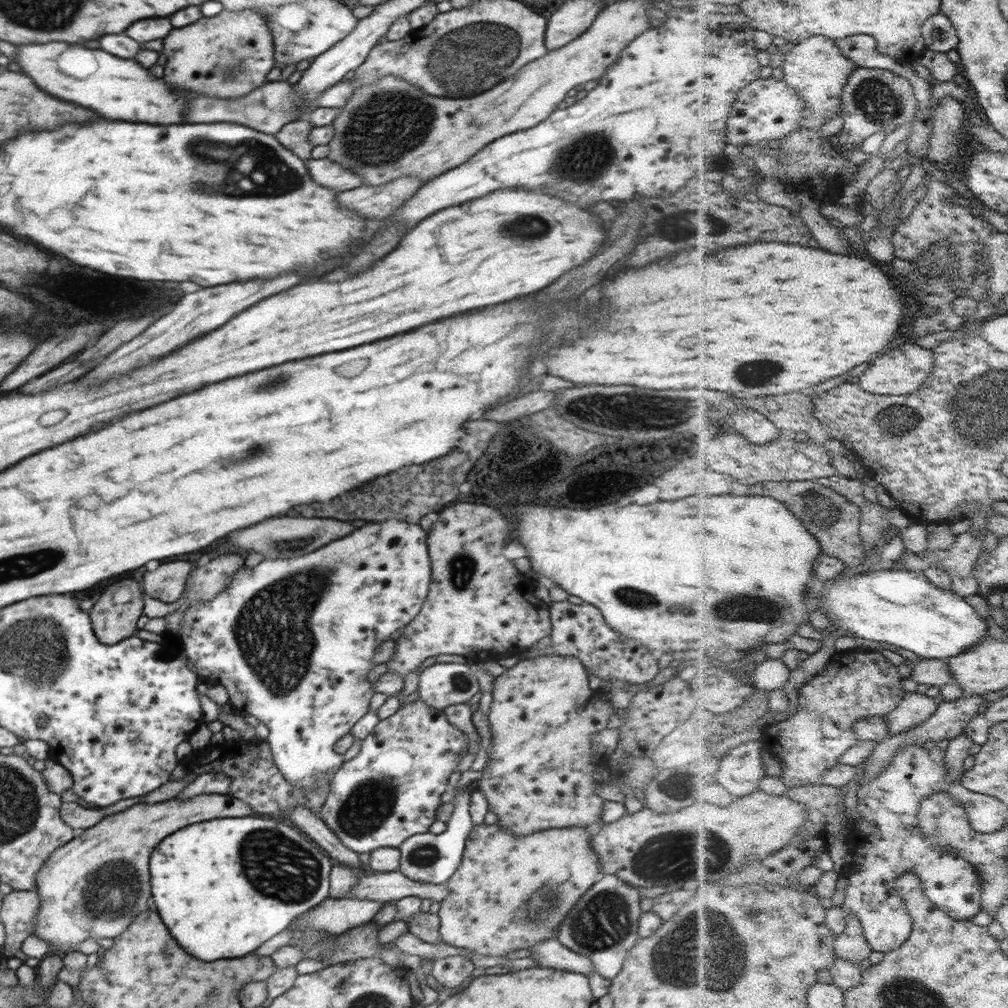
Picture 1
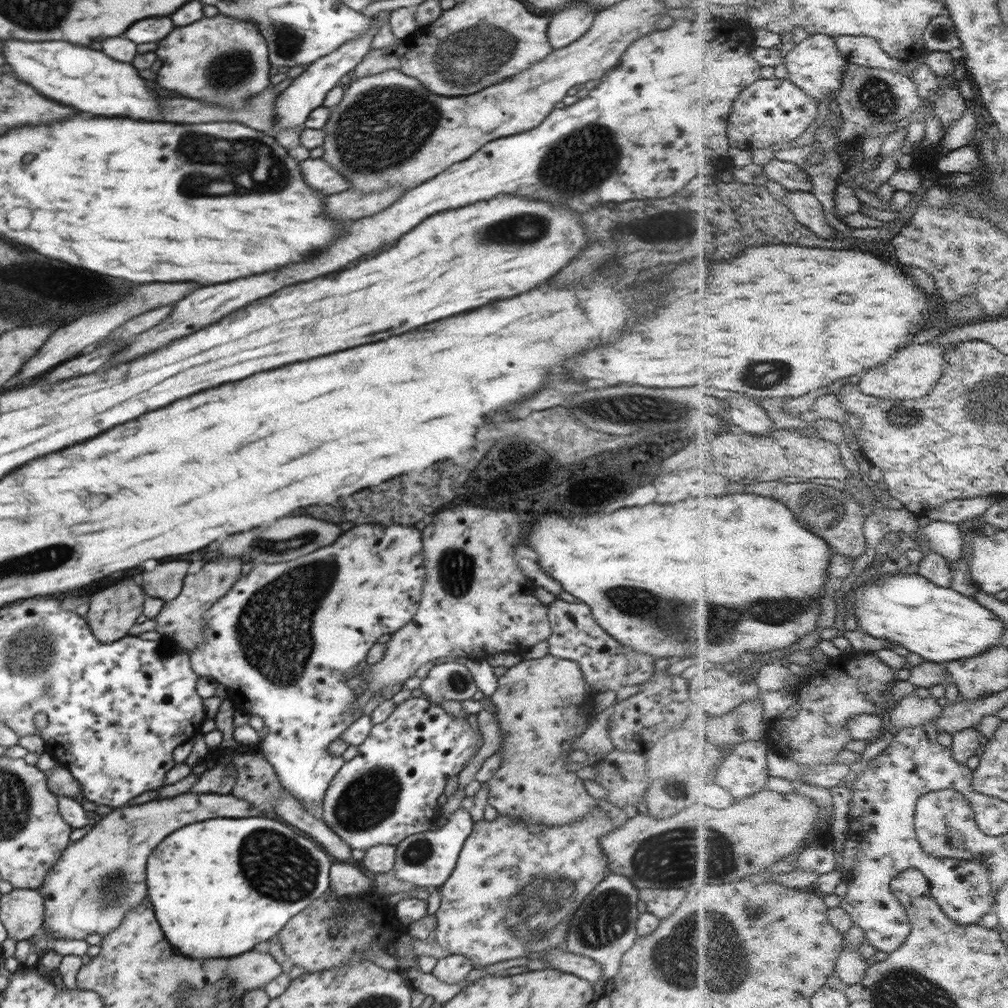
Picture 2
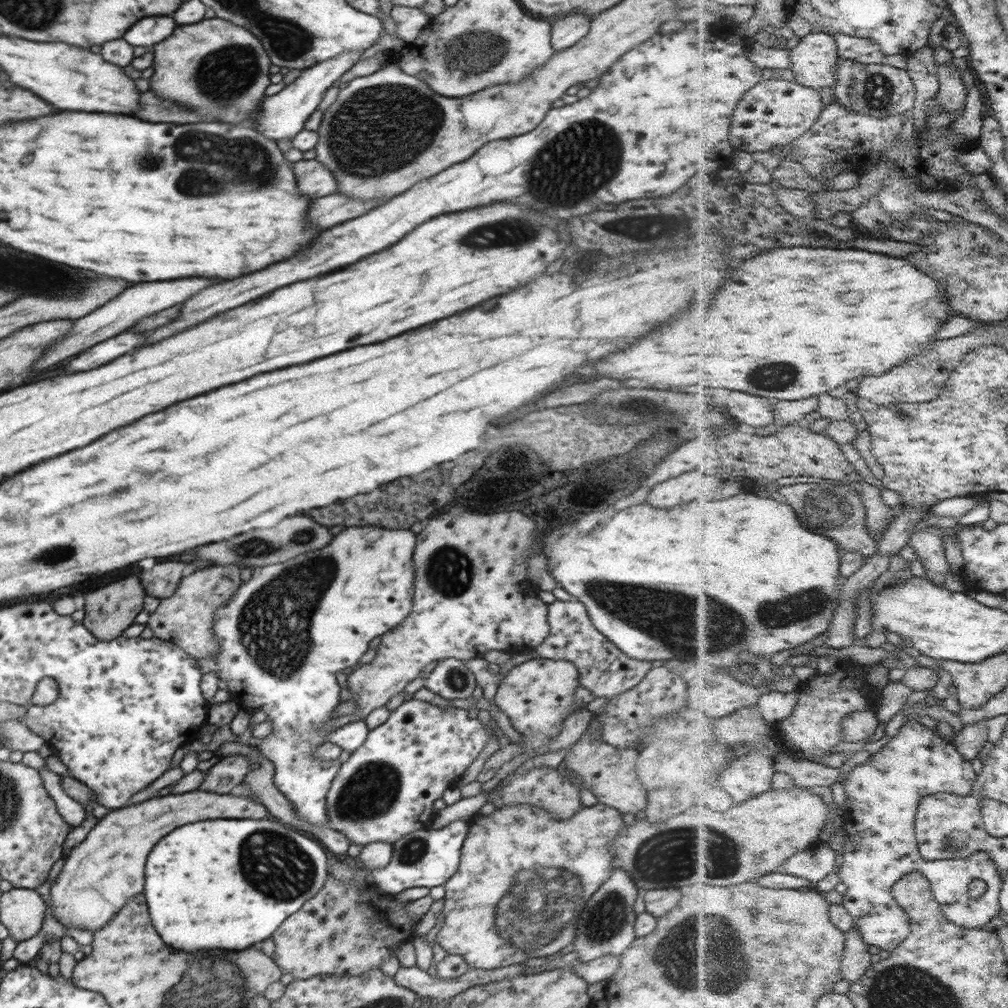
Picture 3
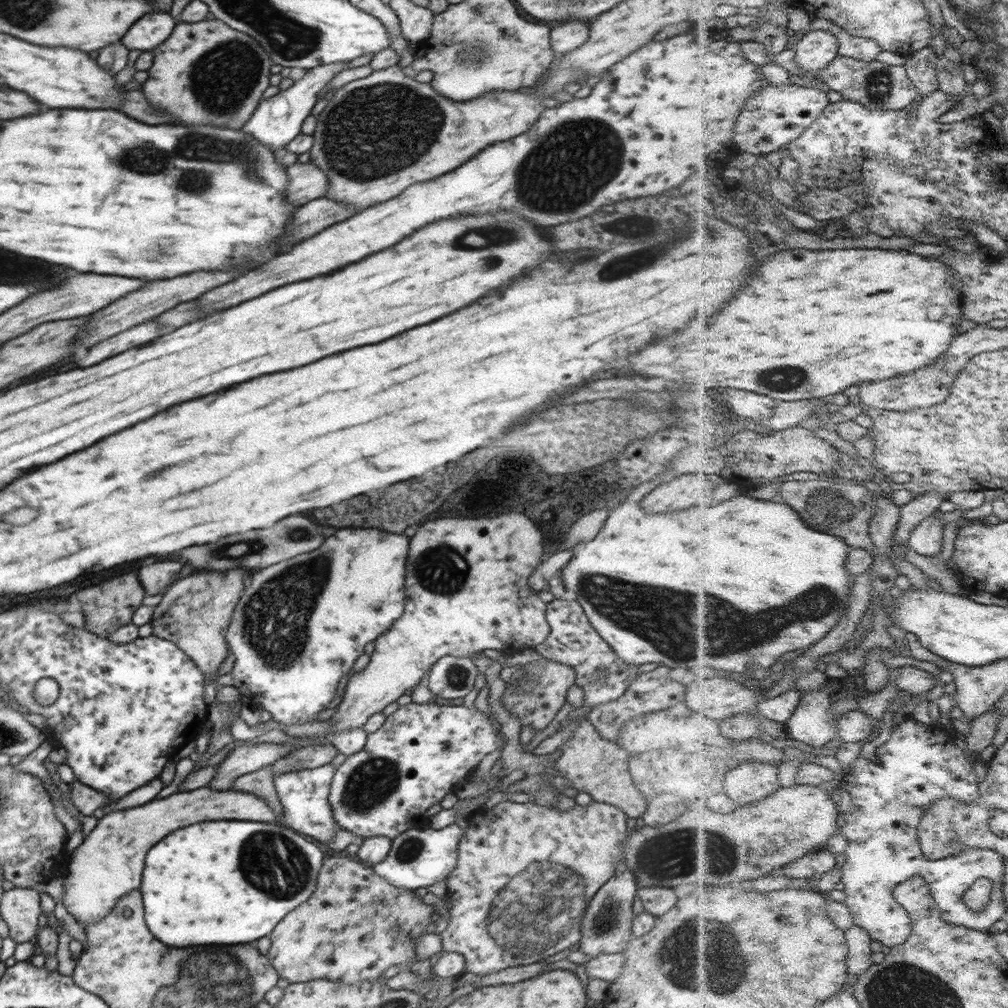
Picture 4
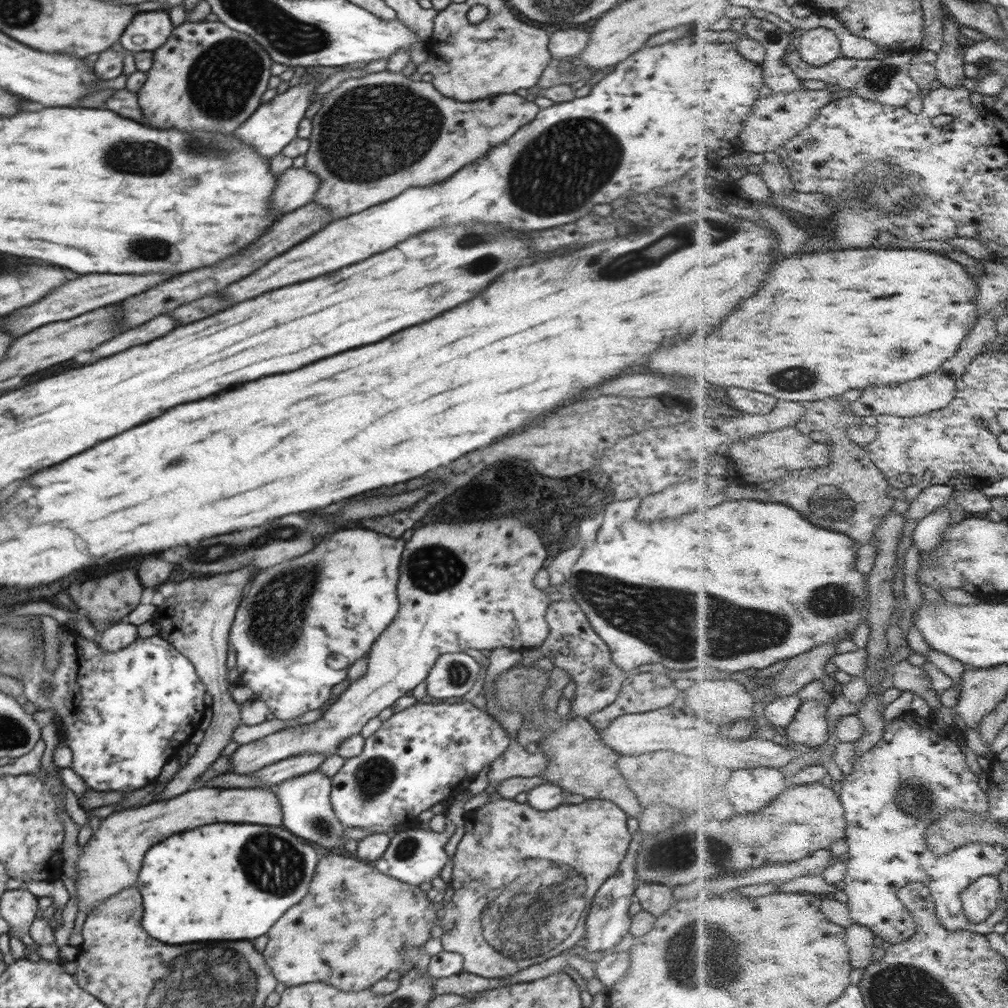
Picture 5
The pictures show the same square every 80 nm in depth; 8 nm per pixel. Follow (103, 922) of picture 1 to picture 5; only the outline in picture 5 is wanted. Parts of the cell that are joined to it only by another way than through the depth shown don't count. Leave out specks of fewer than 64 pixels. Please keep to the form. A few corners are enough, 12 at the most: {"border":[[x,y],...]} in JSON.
{"border":[[204,787],[116,810],[82,847],[78,908],[134,886],[160,840],[283,824],[275,791]]}

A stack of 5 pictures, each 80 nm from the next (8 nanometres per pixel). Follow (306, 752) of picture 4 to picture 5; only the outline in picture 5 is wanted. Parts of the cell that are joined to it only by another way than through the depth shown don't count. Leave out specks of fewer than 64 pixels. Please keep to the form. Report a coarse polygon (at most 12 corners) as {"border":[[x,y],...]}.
{"border":[[303,752],[249,775],[276,786],[316,770],[327,757]]}

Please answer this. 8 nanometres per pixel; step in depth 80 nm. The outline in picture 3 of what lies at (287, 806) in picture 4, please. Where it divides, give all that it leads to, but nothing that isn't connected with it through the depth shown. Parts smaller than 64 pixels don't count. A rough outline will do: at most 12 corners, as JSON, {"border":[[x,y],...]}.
{"border":[[348,528],[253,567],[196,660],[330,824],[343,677],[414,606],[416,534]]}

